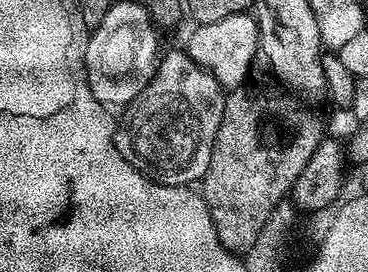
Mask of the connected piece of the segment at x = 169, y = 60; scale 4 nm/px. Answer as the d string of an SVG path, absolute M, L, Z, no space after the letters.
M188 50L169 51L160 56L157 71L153 74L152 81L147 85L147 89L143 89L143 93L139 93L139 97L135 97L120 112L119 122L117 124L117 148L119 153L127 160L133 168L141 175L146 175L149 182L158 183L159 185L171 185L172 187L189 187L198 181L204 180L207 173L207 165L211 165L211 153L215 145L215 137L219 133L219 125L223 121L223 109L225 108L225 97L227 91L222 87L219 81L215 81L215 77L210 71L205 71L198 65L196 61L190 57Z

